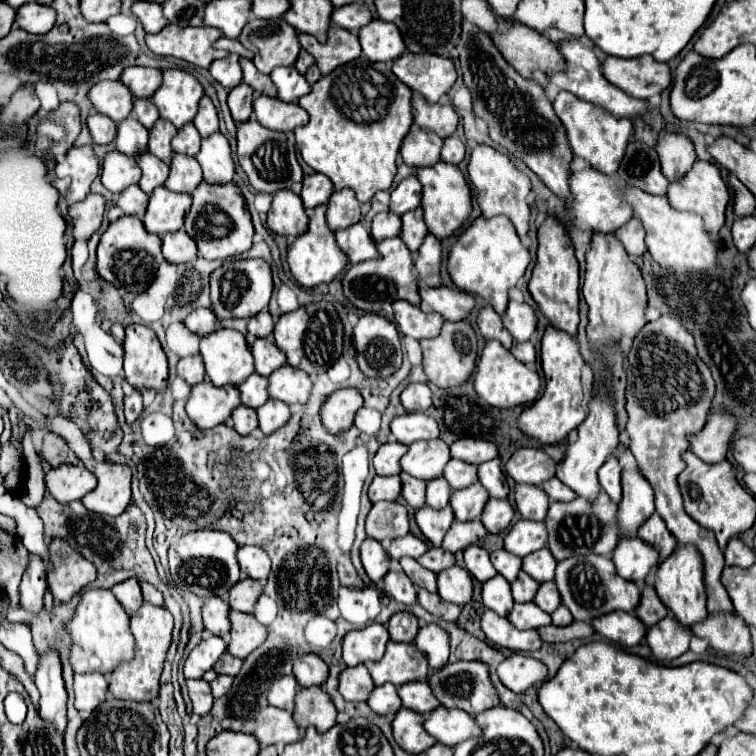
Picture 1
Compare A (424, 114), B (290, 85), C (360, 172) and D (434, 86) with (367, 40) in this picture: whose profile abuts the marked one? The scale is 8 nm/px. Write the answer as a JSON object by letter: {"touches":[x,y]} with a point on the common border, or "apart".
{"A":"apart","B":"apart","C":{"touches":[374,61]},"D":{"touches":[398,56]}}

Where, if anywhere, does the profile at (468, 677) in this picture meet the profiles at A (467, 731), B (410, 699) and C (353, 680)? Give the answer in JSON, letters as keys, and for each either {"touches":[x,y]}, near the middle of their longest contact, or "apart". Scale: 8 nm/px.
{"A":{"touches":[456,708]},"B":{"touches":[432,692]},"C":"apart"}

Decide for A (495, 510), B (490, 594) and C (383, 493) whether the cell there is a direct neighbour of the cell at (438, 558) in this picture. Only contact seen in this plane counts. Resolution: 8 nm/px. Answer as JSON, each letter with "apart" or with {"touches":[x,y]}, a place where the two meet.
{"A":"apart","B":"apart","C":"apart"}

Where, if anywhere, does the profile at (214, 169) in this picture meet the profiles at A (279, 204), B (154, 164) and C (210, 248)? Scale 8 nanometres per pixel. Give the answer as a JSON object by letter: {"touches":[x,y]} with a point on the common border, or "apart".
{"A":"apart","B":"apart","C":{"touches":[216,183]}}

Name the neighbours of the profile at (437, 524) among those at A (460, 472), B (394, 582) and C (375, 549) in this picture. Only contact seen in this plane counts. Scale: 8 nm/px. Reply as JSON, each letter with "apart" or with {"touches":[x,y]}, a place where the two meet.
{"A":"apart","B":"apart","C":"apart"}

